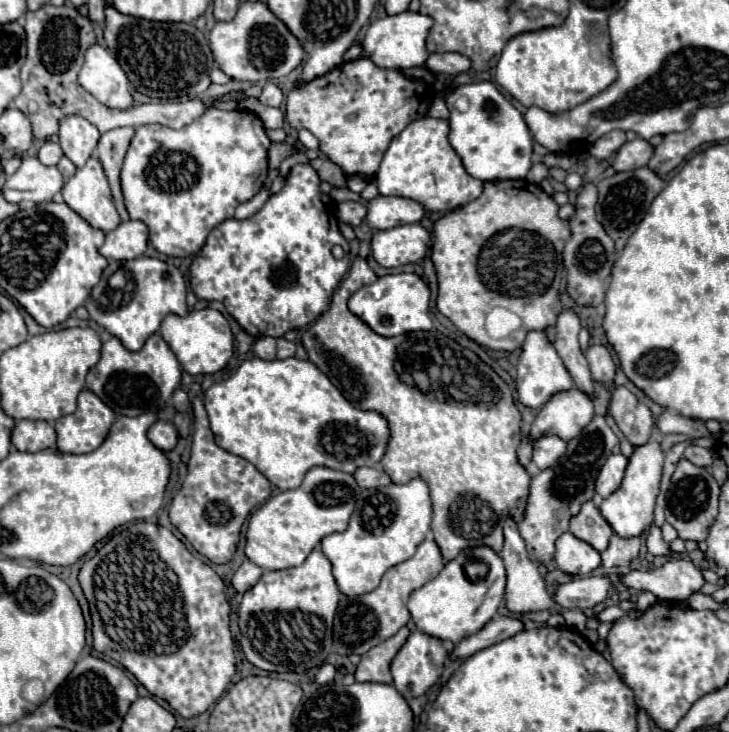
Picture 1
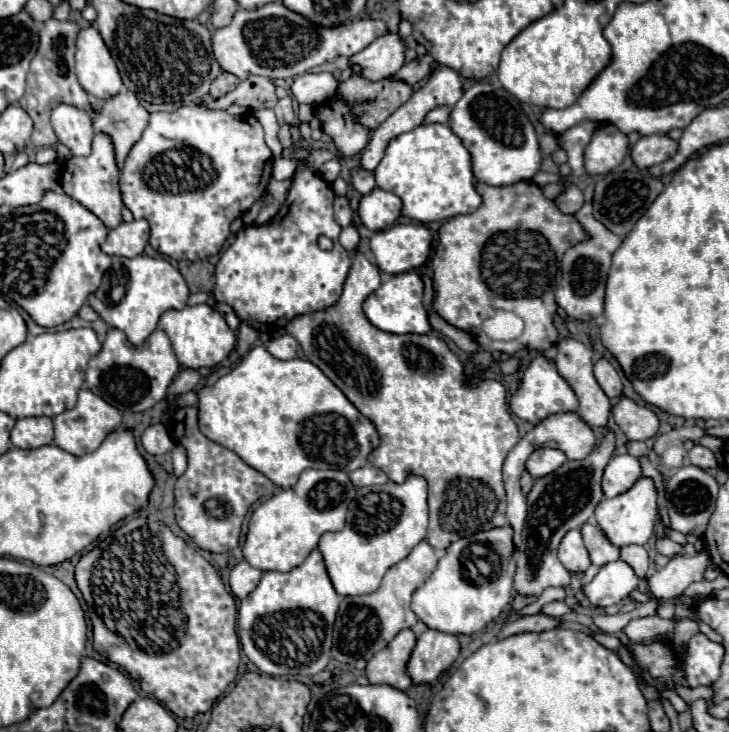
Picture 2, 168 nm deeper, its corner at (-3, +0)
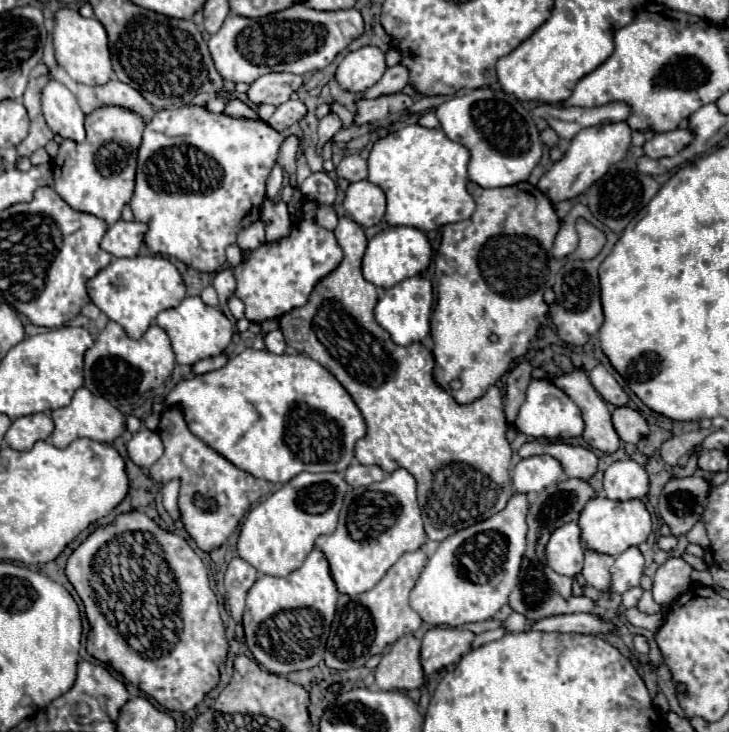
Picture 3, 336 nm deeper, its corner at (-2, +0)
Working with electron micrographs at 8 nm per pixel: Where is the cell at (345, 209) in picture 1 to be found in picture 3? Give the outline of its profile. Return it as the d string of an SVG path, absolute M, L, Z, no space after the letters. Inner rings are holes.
M323 205L317 209L317 223L329 231L335 231L337 227L337 211L335 211L335 205Z

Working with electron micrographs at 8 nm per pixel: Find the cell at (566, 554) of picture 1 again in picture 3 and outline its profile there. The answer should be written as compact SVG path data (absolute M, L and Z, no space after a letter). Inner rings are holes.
M567 523L555 529L547 543L549 565L561 575L575 577L577 573L581 573L583 553L585 553L585 545L577 523Z

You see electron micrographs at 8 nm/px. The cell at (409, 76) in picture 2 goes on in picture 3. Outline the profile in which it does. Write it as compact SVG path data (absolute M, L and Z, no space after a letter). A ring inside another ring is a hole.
M395 65L395 67L389 67L389 69L385 71L385 75L381 77L381 81L375 83L375 85L365 93L365 97L373 99L373 97L379 97L379 95L399 93L399 91L403 91L407 85L409 85L409 69L407 69L405 65Z

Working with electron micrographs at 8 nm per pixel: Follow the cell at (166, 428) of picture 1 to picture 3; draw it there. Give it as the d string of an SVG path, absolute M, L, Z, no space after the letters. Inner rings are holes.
M141 429L127 443L127 453L135 461L135 465L147 469L163 455L163 443L161 443L157 431Z

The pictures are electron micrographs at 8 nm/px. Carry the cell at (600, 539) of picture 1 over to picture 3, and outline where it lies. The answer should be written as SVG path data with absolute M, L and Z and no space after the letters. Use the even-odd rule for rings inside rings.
M593 549L585 551L585 565L583 565L583 579L587 585L599 589L599 591L609 591L609 567L613 565L615 557L597 553Z

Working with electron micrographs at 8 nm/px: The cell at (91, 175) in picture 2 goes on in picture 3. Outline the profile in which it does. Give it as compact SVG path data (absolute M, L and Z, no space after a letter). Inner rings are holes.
M101 107L99 111L93 111L85 117L85 131L87 139L83 143L63 141L59 145L59 153L53 159L53 177L55 177L55 191L77 211L91 213L95 217L101 217L109 225L121 219L121 209L125 203L129 203L133 195L135 185L135 165L137 165L137 149L139 139L143 133L145 123L135 115L133 111L123 111L121 107Z

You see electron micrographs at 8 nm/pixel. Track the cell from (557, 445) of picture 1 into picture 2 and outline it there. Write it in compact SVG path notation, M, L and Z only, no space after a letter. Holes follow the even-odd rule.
M542 447L542 449L536 449L530 455L530 459L526 461L526 471L534 479L540 479L540 477L550 475L552 471L556 471L556 467L560 467L564 461L566 461L566 455L562 451Z

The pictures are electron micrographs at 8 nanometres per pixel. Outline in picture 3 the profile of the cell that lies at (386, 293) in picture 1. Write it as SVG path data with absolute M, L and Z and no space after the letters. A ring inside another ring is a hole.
M409 277L401 283L385 289L373 309L375 321L391 335L397 345L407 345L415 341L423 341L429 335L431 321L431 303L433 303L433 287L431 281L423 277Z

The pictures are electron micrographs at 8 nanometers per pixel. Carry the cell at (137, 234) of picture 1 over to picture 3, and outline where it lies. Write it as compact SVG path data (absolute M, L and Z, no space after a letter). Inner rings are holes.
M119 219L115 225L107 229L101 241L101 249L105 249L115 257L135 257L139 253L145 233L147 233L147 223L139 223L139 221L127 223Z

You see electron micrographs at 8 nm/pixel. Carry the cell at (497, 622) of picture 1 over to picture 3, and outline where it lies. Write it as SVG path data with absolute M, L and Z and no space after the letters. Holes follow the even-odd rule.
M569 613L569 615L551 615L545 619L539 619L531 625L535 631L571 631L571 633L607 633L613 631L613 625L591 615L591 613Z

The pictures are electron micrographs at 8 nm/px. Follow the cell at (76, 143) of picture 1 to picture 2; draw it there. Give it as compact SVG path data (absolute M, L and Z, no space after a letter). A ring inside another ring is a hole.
M60 103L52 109L52 127L58 135L58 141L64 143L72 155L88 155L92 145L92 119L84 109Z

